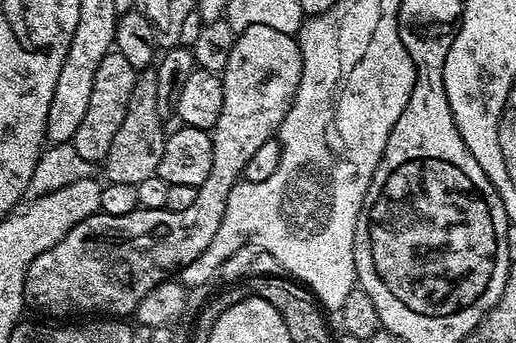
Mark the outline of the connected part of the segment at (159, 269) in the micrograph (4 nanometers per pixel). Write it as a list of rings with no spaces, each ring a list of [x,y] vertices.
[[[249,26],[244,32],[236,35],[233,42],[233,50],[229,50],[229,62],[225,62],[222,70],[223,90],[225,99],[221,102],[221,115],[217,117],[217,122],[209,130],[211,141],[213,142],[213,167],[209,170],[209,178],[205,178],[205,182],[201,182],[201,186],[197,188],[197,198],[185,210],[177,210],[169,212],[166,208],[158,208],[157,210],[136,210],[129,214],[121,214],[120,216],[110,216],[104,212],[99,212],[94,216],[85,218],[81,222],[77,222],[77,226],[73,226],[73,230],[69,230],[69,234],[65,234],[65,238],[61,238],[61,242],[57,242],[57,246],[53,246],[49,250],[45,250],[45,254],[37,254],[37,258],[33,258],[33,262],[29,266],[29,270],[25,274],[25,290],[23,298],[28,309],[36,308],[39,312],[51,311],[55,318],[71,318],[74,312],[87,312],[83,314],[106,314],[111,318],[127,318],[132,315],[137,306],[137,302],[141,302],[141,298],[145,298],[145,294],[149,294],[149,290],[153,290],[153,286],[157,286],[162,280],[174,277],[176,274],[182,273],[185,266],[189,266],[189,262],[193,262],[205,250],[205,246],[209,246],[209,242],[213,242],[213,238],[217,234],[217,226],[221,226],[221,218],[225,218],[225,202],[229,198],[229,190],[233,190],[233,186],[243,180],[243,171],[249,162],[249,158],[253,158],[253,153],[260,146],[265,146],[265,142],[276,139],[281,122],[285,118],[285,114],[291,108],[293,98],[297,94],[297,86],[301,82],[301,50],[299,49],[299,41],[295,36],[289,34],[281,34],[281,30],[272,30],[269,26]]]

